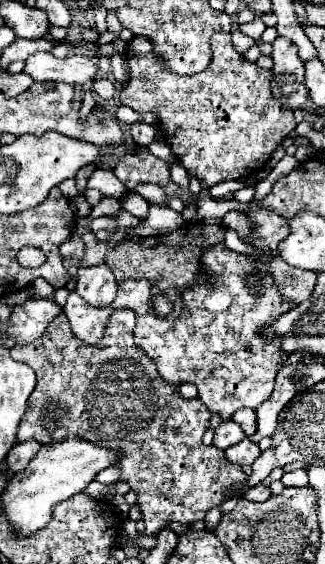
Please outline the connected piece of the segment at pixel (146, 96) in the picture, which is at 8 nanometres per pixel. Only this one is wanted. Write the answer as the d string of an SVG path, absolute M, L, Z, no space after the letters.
M229 32L211 36L213 58L207 70L191 76L171 74L151 42L135 36L125 50L129 82L121 90L121 104L139 114L155 112L165 142L203 186L247 178L265 168L273 150L295 130L293 110L283 108L271 94L271 70L247 62L233 46Z

